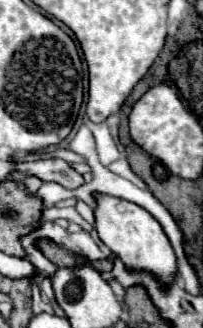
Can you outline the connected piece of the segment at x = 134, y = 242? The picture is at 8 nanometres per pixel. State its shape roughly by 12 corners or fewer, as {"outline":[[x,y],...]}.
{"outline":[[97,196],[103,244],[129,272],[147,270],[165,288],[175,254],[141,206]]}

